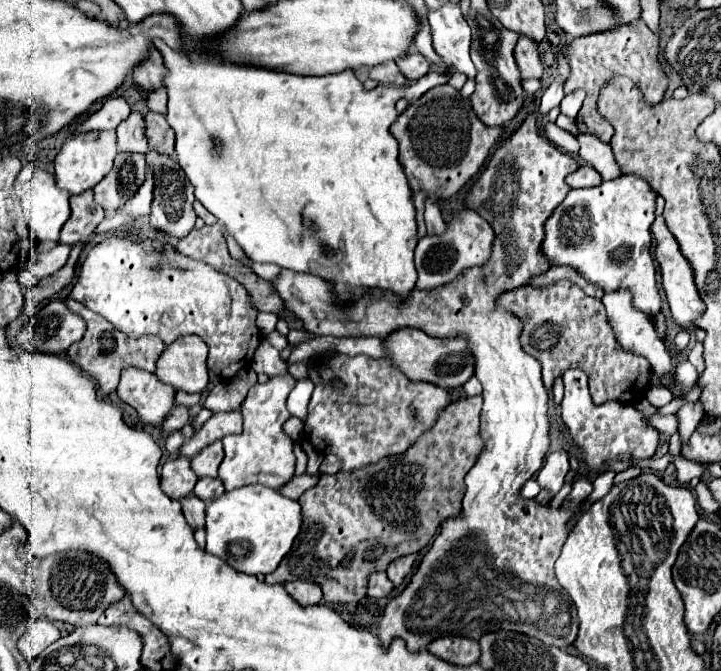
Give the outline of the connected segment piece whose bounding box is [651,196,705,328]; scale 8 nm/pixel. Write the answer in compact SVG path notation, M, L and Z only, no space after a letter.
M661 196L657 198L657 210L655 210L655 222L651 226L651 232L655 236L655 260L659 264L659 270L661 270L661 286L665 290L665 298L667 298L667 304L669 304L669 310L671 310L671 316L673 320L683 326L683 328L691 328L693 326L693 320L701 316L701 312L705 312L705 304L695 288L695 282L693 282L693 270L689 268L689 262L685 260L685 256L681 254L679 250L679 244L677 240L673 238L673 234L669 232L669 228L665 226L665 220L663 220L663 200Z

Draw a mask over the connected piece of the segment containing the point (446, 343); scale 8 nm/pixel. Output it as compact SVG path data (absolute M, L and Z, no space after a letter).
M403 328L403 330L397 330L391 336L387 336L385 346L389 352L387 358L413 382L429 382L429 384L449 390L449 388L463 386L475 372L475 360L467 348L465 336L431 338L421 330Z

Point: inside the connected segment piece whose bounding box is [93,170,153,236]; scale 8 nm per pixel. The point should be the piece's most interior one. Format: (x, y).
(139, 205)

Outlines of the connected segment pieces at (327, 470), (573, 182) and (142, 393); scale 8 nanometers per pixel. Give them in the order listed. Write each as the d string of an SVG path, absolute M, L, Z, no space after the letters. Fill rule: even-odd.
M327 454L325 460L323 460L321 466L319 466L319 472L321 472L321 474L335 474L335 472L339 472L339 470L341 470L341 460L339 460L335 454Z
M581 166L577 172L567 176L567 184L571 188L591 188L591 186L597 186L601 182L603 180L601 180L599 172L593 166Z
M131 366L121 372L117 396L137 410L143 424L151 426L161 424L175 402L175 390L169 384L159 382L155 374ZM163 388L167 388L167 392L163 392Z

